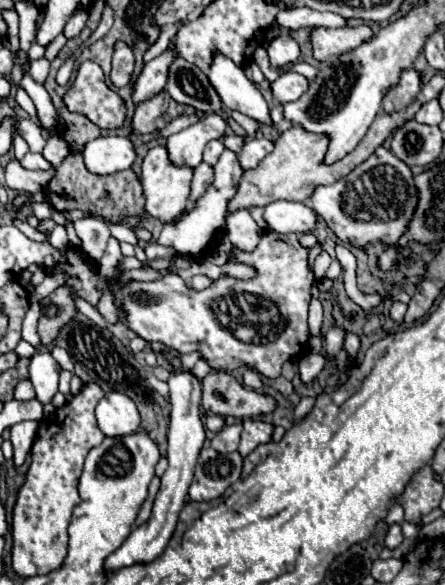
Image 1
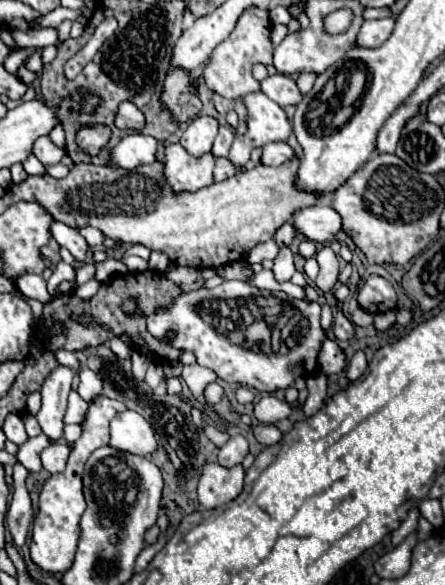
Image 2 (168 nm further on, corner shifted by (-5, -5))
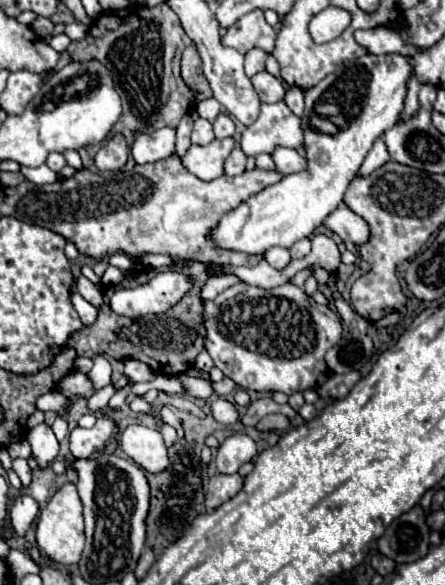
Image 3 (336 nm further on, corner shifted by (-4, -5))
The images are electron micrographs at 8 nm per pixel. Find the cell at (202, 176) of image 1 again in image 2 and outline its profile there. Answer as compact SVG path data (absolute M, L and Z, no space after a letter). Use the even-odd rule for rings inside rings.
M219 157L217 161L215 161L215 171L213 171L213 179L219 183L219 181L225 181L225 179L229 179L229 177L233 177L237 173L237 169L231 165L231 161L229 159L225 159L225 157Z

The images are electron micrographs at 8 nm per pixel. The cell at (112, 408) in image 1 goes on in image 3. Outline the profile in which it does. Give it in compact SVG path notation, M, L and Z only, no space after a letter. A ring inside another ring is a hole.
M128 425L120 435L122 451L148 473L162 473L170 459L160 431L144 425Z

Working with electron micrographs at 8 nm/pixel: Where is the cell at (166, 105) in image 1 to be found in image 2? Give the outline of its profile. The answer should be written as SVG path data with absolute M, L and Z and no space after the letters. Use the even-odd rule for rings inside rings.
M173 69L167 73L161 91L161 105L169 109L179 123L187 123L197 117L201 101L189 91L189 73L183 69Z

